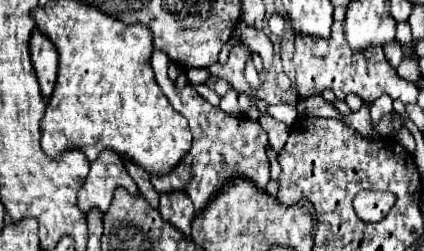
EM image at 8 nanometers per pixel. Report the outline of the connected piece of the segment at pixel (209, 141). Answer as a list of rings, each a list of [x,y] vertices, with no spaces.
[[[154,50],[152,68],[154,68],[156,80],[162,88],[162,92],[166,94],[166,98],[172,102],[172,106],[182,116],[187,118],[193,137],[190,152],[168,174],[162,174],[162,176],[152,174],[150,176],[156,192],[182,190],[192,198],[194,208],[202,210],[208,204],[208,200],[222,188],[222,184],[226,180],[230,180],[232,176],[250,178],[252,182],[256,182],[258,188],[266,188],[266,184],[270,180],[270,164],[266,158],[268,138],[266,138],[264,128],[248,116],[226,114],[222,108],[212,106],[204,96],[200,96],[194,90],[192,84],[186,84],[184,88],[176,88],[176,84],[168,78],[168,72],[166,72],[168,56],[164,56],[164,52]]]

